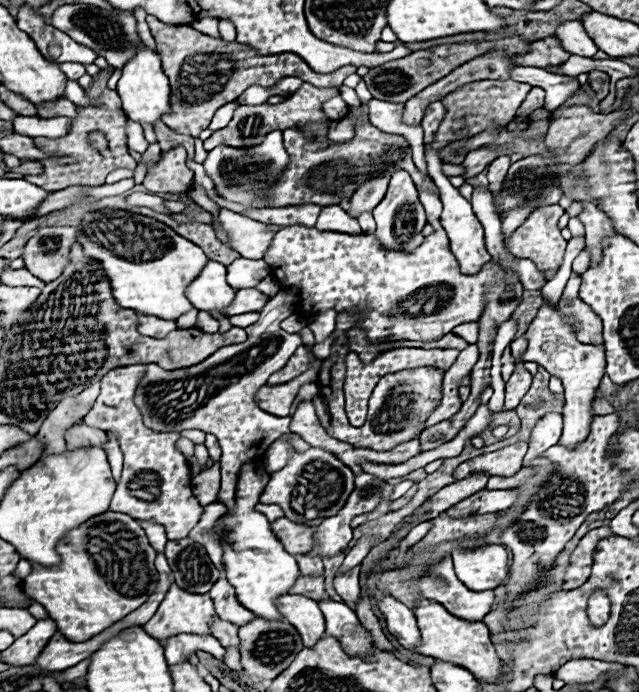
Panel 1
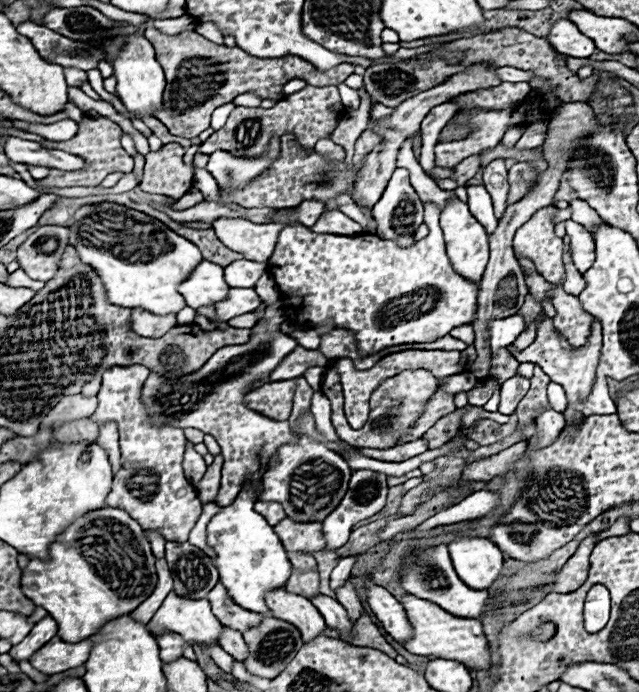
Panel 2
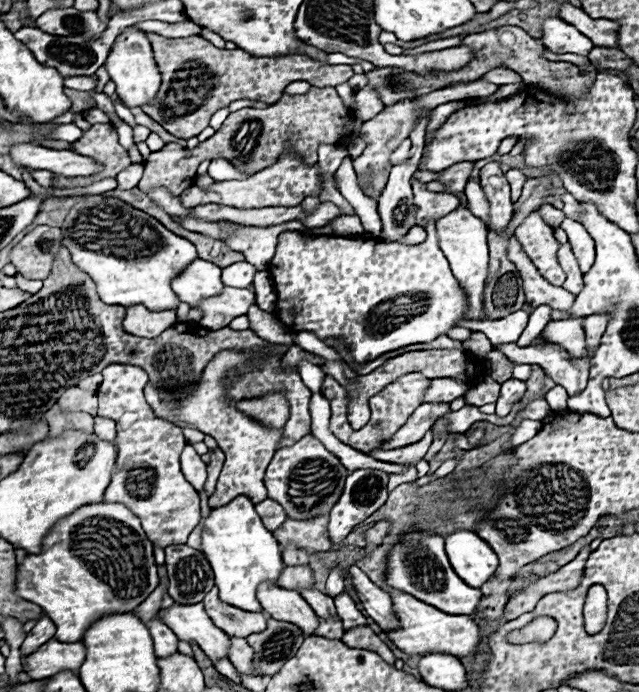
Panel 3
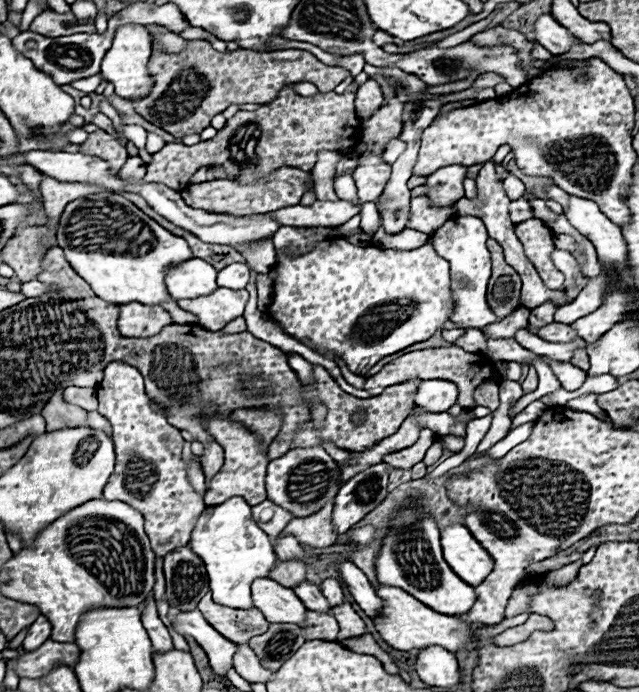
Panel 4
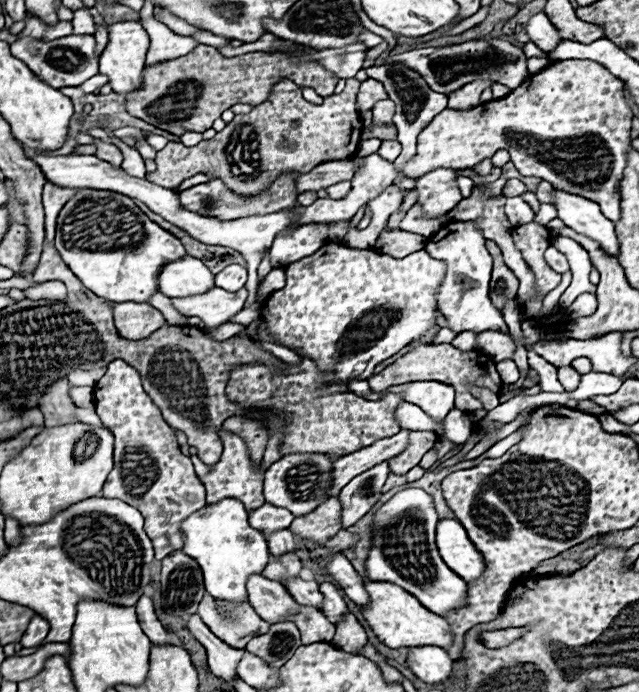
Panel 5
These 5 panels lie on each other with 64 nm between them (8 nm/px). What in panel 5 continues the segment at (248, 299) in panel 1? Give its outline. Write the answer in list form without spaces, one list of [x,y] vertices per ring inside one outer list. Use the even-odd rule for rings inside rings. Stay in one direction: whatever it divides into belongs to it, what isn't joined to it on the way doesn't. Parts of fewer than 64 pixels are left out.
[[[214,286],[204,294],[172,298],[172,304],[178,312],[204,318],[206,328],[216,328],[216,326],[228,322],[230,316],[238,314],[244,308],[246,296],[248,296],[246,288],[242,288],[238,292],[226,292],[226,290]]]

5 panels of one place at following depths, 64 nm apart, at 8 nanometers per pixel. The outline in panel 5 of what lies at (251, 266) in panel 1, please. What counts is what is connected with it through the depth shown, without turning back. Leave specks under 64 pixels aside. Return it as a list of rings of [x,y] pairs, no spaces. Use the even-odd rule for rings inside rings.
[[[232,264],[226,266],[220,274],[216,274],[216,286],[228,292],[238,292],[246,284],[246,268]]]

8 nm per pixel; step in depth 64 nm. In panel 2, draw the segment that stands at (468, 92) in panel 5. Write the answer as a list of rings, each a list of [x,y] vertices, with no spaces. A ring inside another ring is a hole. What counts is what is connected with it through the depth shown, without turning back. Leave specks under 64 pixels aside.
[[[498,68],[496,70],[496,76],[500,82],[528,82],[532,78],[530,72],[524,72],[524,70],[518,70],[518,68]]]

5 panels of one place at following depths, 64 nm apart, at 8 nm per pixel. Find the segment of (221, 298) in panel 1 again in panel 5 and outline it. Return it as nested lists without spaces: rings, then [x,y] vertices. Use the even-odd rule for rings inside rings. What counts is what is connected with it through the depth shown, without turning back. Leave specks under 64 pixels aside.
[[[184,256],[162,266],[158,276],[158,292],[170,298],[202,294],[214,286],[214,274],[192,256]]]

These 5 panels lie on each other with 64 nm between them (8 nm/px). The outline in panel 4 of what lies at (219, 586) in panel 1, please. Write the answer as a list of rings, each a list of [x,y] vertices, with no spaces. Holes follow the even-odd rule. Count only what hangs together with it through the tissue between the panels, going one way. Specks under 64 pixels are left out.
[[[206,594],[200,600],[198,610],[204,614],[214,630],[218,630],[226,640],[234,644],[246,644],[252,636],[264,634],[268,630],[268,622],[262,618],[260,610],[220,606],[212,600],[212,594]]]

